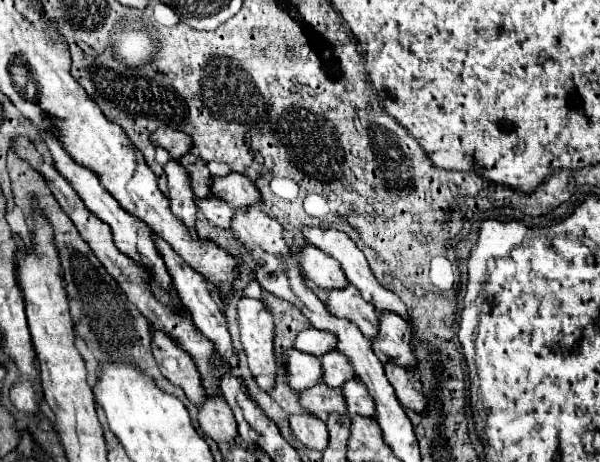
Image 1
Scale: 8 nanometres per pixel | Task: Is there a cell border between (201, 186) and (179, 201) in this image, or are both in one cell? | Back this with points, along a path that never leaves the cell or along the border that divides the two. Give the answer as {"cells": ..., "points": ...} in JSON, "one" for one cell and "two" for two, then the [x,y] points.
{"cells":"two","points":[[179,160],[181,166],[184,166],[185,170],[189,173],[191,186],[196,199]]}

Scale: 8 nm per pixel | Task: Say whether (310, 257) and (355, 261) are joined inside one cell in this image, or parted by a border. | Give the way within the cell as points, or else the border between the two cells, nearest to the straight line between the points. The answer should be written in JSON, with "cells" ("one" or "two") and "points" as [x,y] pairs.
{"cells":"two","points":[[309,244],[315,245],[326,255],[331,255],[337,261],[337,264],[341,265],[341,270],[344,270],[345,278],[348,278],[349,284]]}

